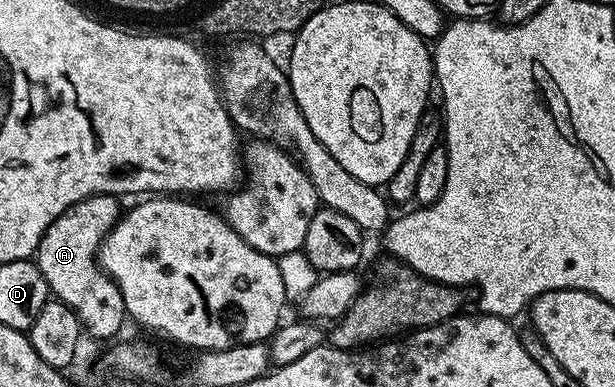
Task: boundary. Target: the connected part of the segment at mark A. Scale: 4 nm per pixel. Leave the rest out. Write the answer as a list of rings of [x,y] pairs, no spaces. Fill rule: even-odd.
[[[99,195],[87,197],[79,205],[73,205],[67,213],[62,213],[46,228],[46,234],[40,239],[36,254],[38,270],[44,275],[51,294],[72,309],[78,317],[78,322],[82,324],[83,330],[94,337],[114,337],[125,327],[126,321],[128,322],[124,295],[120,295],[117,283],[96,260],[96,254],[102,242],[105,241],[106,234],[114,228],[120,217],[118,205],[114,201],[117,200],[113,196]]]

